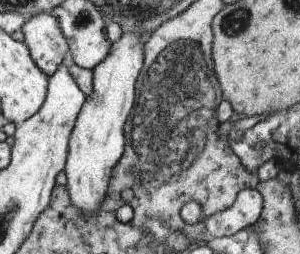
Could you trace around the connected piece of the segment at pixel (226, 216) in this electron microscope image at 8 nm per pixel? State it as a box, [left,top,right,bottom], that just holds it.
[205,188,264,237]

